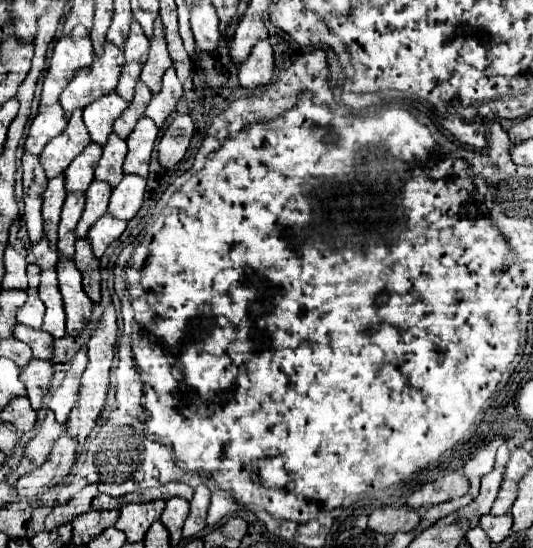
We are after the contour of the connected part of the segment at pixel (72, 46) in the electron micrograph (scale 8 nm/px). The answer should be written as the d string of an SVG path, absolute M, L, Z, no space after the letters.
M76 26L70 34L62 36L54 46L50 68L44 76L40 104L58 102L60 90L66 86L66 82L70 82L74 70L80 70L82 66L90 66L92 58L94 58L94 50L86 28Z

